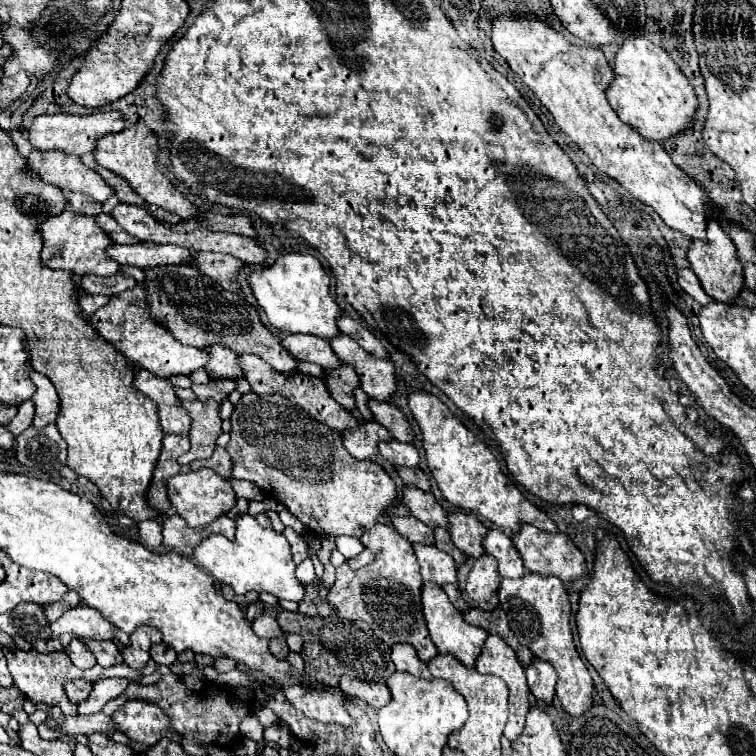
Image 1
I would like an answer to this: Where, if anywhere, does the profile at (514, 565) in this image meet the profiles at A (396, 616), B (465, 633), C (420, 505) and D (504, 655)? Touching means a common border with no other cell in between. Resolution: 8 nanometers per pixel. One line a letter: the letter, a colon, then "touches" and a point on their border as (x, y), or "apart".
A: apart
B: apart
C: apart
D: apart

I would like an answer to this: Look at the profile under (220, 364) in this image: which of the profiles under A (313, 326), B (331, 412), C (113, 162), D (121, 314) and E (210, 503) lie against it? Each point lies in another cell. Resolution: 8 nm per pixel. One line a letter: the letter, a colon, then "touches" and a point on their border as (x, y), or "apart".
A: apart
B: touches (239, 366)
C: apart
D: touches (206, 356)
E: apart

